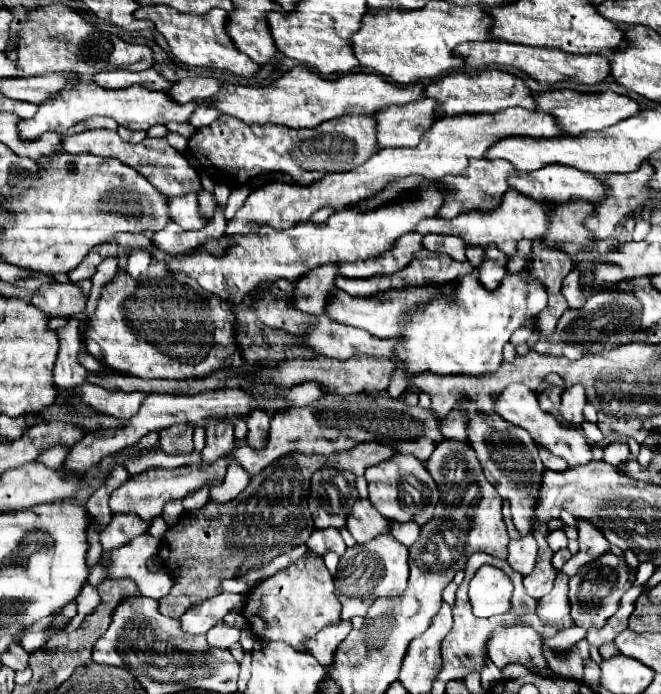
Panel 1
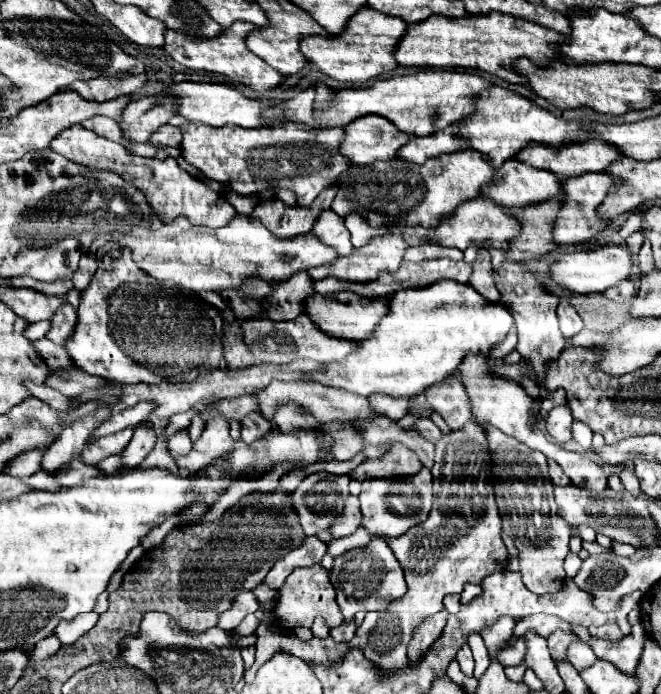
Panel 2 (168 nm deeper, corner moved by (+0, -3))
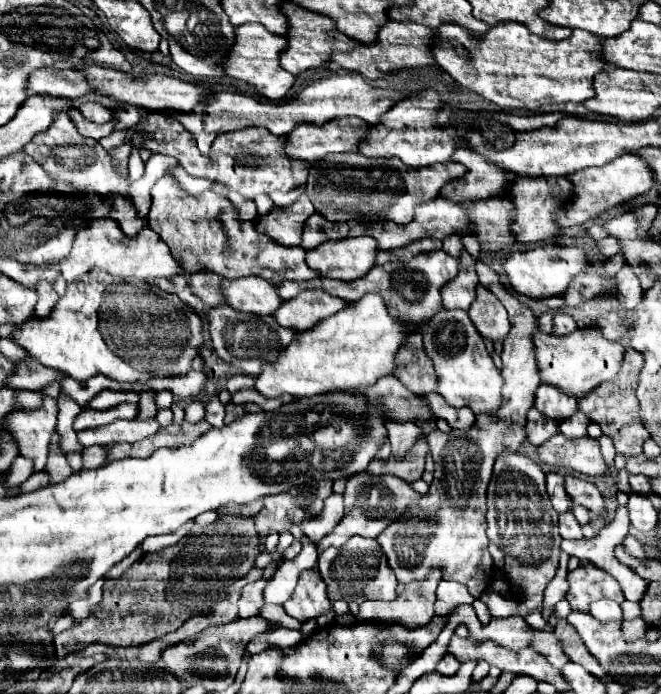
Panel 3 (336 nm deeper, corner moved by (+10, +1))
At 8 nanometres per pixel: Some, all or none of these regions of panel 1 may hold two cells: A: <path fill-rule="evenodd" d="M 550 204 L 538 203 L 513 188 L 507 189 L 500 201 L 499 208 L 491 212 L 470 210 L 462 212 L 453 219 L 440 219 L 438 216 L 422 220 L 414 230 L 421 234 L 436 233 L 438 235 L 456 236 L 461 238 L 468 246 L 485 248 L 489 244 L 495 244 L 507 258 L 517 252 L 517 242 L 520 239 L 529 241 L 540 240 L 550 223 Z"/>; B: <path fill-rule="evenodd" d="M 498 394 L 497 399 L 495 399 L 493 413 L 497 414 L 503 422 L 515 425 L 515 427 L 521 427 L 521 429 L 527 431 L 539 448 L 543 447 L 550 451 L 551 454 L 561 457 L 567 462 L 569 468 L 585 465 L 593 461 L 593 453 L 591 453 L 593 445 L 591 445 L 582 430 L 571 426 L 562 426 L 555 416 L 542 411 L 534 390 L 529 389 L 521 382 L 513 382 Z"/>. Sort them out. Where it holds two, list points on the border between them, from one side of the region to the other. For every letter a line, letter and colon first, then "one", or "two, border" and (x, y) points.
A: one
B: one

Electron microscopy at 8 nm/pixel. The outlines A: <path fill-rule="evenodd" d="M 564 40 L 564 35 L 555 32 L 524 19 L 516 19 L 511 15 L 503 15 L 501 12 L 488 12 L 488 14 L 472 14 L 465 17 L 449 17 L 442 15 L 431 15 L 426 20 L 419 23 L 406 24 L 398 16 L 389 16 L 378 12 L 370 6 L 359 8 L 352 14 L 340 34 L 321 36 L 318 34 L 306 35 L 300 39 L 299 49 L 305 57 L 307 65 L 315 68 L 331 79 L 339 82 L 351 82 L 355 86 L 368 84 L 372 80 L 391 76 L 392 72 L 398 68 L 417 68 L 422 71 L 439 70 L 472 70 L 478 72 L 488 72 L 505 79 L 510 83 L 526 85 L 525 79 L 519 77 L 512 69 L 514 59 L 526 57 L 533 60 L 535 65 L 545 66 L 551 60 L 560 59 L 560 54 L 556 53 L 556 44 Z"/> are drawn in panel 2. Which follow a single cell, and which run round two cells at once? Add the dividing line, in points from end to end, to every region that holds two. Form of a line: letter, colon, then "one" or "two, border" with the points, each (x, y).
A: two, border (406, 24), (403, 33), (395, 41), (395, 45), (391, 50), (391, 58), (398, 65)

